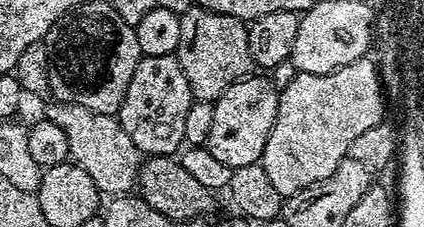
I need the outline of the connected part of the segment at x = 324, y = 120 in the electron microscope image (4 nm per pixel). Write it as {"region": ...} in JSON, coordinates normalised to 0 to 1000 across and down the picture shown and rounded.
{"region":[[[870,251],[854,256],[847,273],[833,273],[818,291],[807,291],[797,308],[785,308],[778,326],[715,326],[703,317],[689,352],[689,370],[663,383],[656,423],[656,507],[646,533],[642,581],[627,621],[627,648],[613,700],[623,758],[632,758],[632,775],[642,793],[642,815],[653,828],[670,863],[682,863],[708,846],[717,828],[726,828],[736,811],[745,811],[755,793],[764,793],[774,775],[783,775],[783,758],[792,758],[797,727],[816,700],[825,674],[825,639],[830,617],[840,617],[840,599],[851,599],[858,581],[868,581],[868,564],[884,555],[889,537],[903,533],[910,485],[910,449],[901,436],[901,361],[892,348],[892,308],[873,278]]]}

